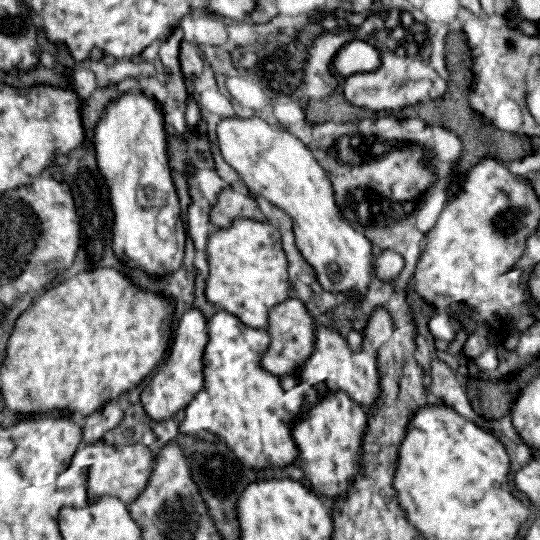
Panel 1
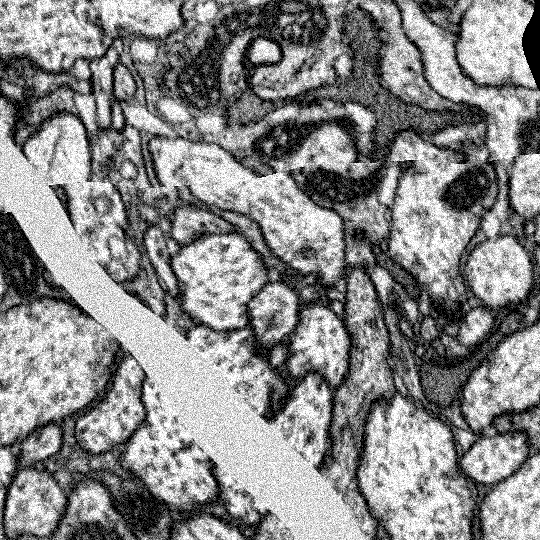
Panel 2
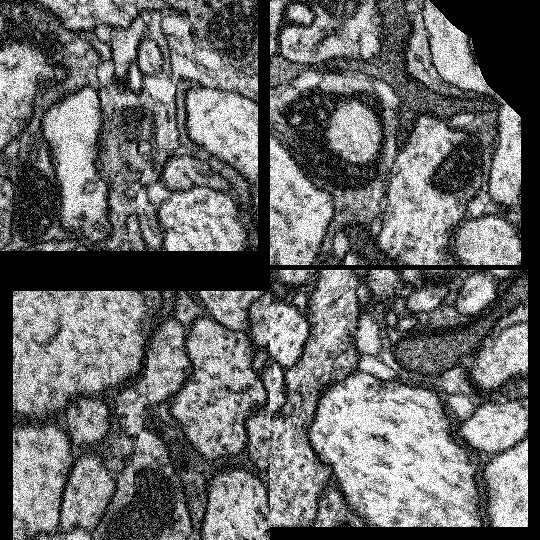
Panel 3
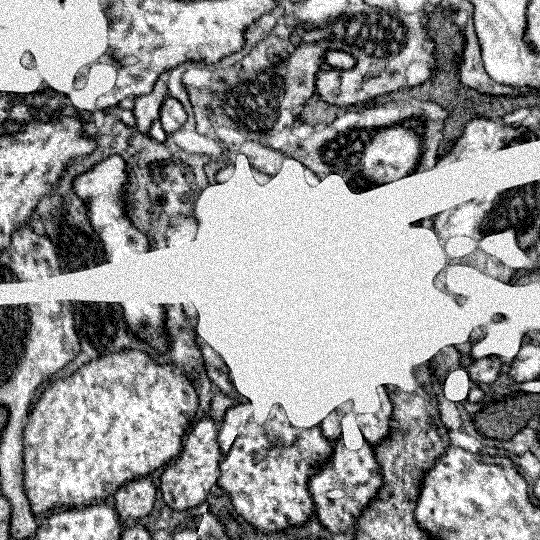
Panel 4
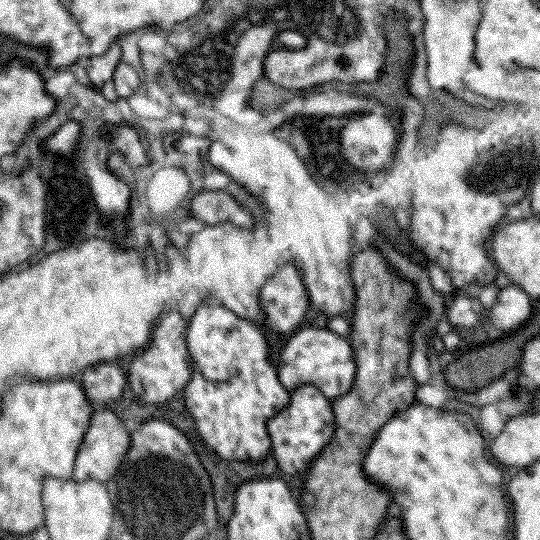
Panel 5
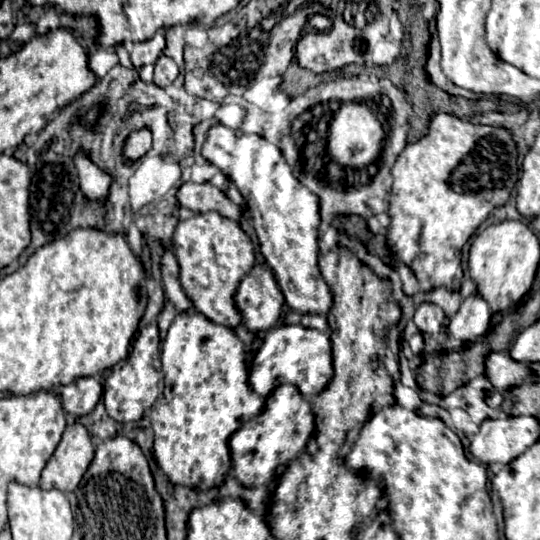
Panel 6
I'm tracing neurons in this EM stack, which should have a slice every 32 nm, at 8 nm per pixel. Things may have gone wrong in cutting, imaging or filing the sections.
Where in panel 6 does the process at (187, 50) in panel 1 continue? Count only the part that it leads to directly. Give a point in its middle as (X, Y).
(166, 70)

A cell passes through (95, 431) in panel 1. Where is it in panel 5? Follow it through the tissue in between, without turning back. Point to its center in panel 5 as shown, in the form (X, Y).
(104, 383)

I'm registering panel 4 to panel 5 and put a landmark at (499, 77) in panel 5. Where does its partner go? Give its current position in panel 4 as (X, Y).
(524, 63)

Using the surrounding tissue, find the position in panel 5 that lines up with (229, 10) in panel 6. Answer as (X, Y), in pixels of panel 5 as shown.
(191, 16)

